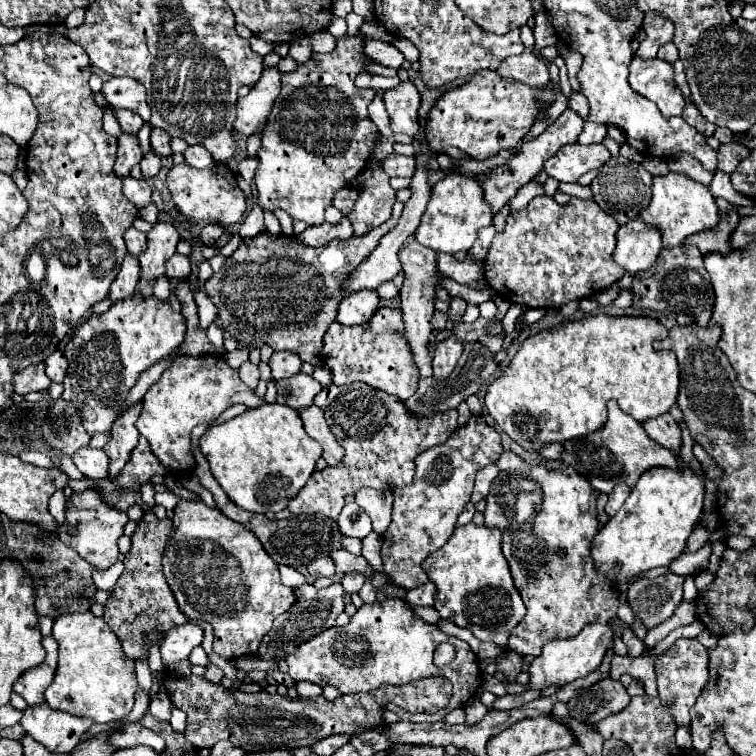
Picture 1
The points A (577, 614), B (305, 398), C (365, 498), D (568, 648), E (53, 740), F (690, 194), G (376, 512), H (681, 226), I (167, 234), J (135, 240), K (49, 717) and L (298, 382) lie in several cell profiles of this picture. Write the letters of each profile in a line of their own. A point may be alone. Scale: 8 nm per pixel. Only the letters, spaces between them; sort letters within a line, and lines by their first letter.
A
B L
C G
D
E K
F H
I
J

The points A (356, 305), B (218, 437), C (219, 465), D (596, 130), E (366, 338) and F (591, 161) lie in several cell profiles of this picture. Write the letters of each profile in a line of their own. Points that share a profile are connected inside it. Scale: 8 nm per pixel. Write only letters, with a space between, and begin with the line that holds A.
A
B C
D
E
F

